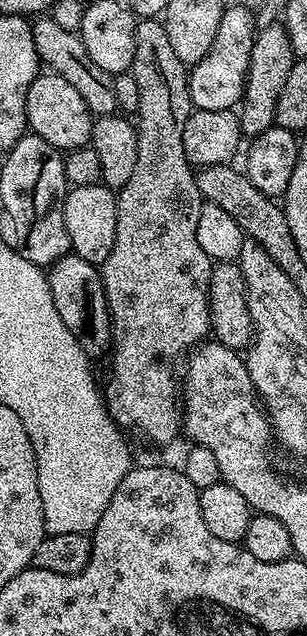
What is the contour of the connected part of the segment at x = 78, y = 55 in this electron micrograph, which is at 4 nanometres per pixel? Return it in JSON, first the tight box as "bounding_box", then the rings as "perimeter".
{"bounding_box":[31,17,117,117],"perimeter":[[[39,17],[31,23],[33,33],[33,45],[39,54],[39,62],[48,72],[65,77],[77,94],[85,101],[85,105],[91,111],[92,116],[102,117],[114,115],[117,111],[117,97],[113,93],[115,80],[101,65],[96,65],[93,57],[89,57],[89,49],[85,49],[82,39],[76,32],[69,29],[61,29],[57,21],[49,17]]]}

